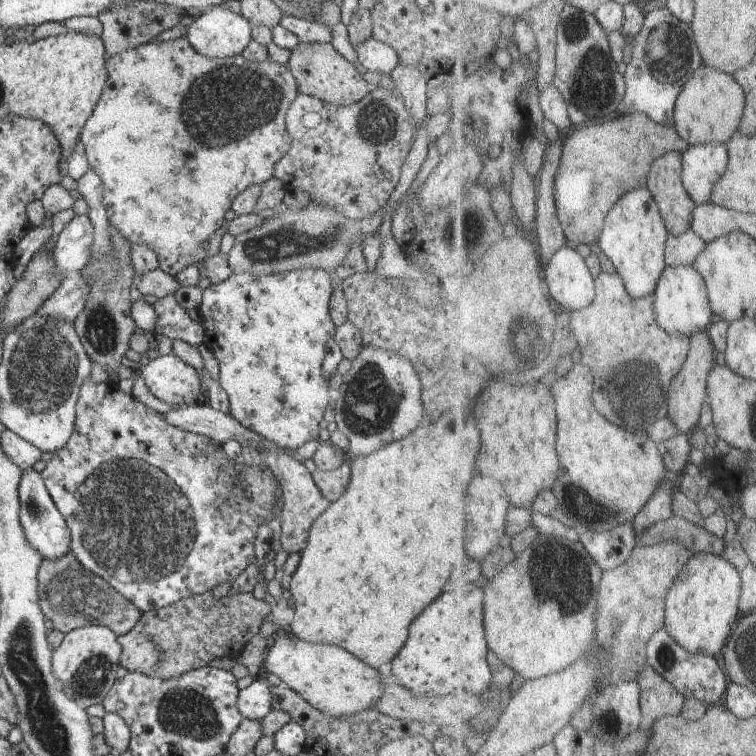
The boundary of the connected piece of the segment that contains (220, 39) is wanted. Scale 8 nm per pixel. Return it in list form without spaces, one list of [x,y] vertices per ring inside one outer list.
[[[214,5],[201,11],[187,28],[188,44],[208,58],[242,55],[252,39],[253,26],[241,13]]]

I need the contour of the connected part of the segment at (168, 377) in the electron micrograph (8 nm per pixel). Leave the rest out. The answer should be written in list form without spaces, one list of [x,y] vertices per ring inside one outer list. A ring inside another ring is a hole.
[[[172,352],[150,361],[138,374],[144,377],[148,390],[166,404],[191,405],[205,390],[198,372]]]

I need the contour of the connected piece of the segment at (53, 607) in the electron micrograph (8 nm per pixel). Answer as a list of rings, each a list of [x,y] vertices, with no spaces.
[[[71,551],[60,560],[43,559],[38,578],[38,598],[44,618],[50,620],[53,628],[62,634],[96,623],[105,624],[119,637],[130,632],[140,620],[140,610],[122,593],[116,592],[103,577],[88,572]]]

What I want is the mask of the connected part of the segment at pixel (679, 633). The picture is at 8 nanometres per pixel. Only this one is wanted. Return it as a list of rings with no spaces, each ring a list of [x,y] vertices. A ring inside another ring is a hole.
[[[702,553],[695,555],[688,566],[684,568],[667,600],[667,629],[670,634],[684,646],[695,653],[706,653],[708,655],[718,654],[729,644],[731,636],[736,630],[743,616],[741,607],[744,590],[744,579],[742,572],[735,564],[732,564],[725,556],[714,553]]]

